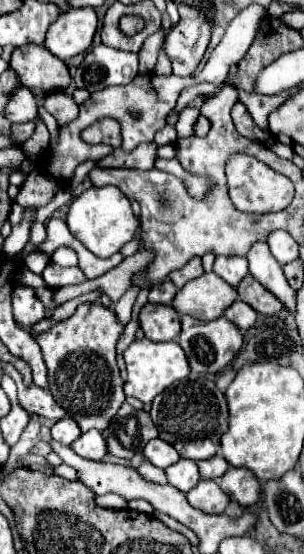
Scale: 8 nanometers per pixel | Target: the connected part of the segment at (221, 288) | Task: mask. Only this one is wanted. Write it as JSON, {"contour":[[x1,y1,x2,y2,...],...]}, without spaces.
{"contour":[[210,272,186,282,186,286,176,294,172,308,198,320,214,320,222,316,222,312,226,310,226,306,230,306,234,298,236,290,226,286,222,278]]}

